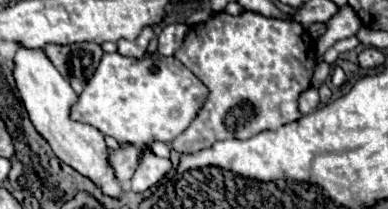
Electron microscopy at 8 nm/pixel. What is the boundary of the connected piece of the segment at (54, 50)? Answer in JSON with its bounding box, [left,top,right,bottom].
[44,43,104,93]

